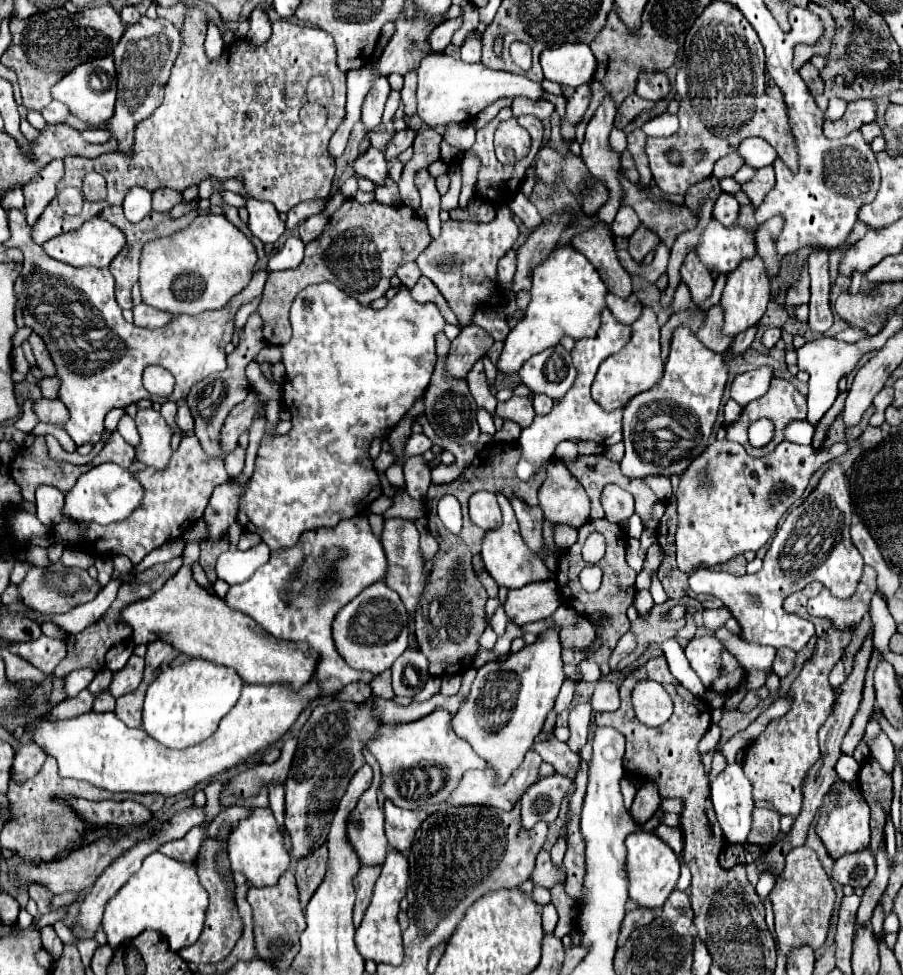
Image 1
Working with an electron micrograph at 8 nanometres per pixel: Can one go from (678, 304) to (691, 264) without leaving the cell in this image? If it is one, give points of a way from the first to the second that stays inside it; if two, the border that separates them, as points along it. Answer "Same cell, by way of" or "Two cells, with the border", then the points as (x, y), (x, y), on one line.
Two cells, with the border (681, 280), (683, 280), (685, 282), (685, 285), (689, 287), (689, 293), (691, 293), (691, 301), (693, 305)

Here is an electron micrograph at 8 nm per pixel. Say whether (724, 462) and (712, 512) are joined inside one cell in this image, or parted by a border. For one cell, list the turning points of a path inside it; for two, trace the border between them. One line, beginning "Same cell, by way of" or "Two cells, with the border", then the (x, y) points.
Same cell, by way of (720, 487)

